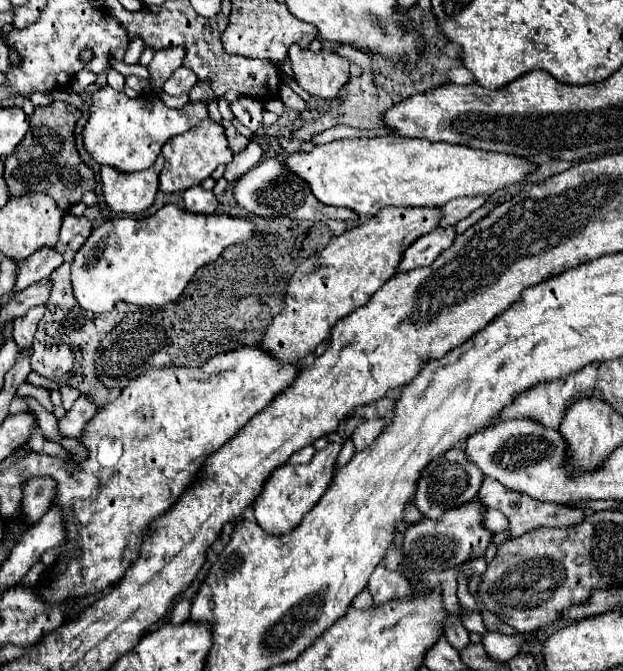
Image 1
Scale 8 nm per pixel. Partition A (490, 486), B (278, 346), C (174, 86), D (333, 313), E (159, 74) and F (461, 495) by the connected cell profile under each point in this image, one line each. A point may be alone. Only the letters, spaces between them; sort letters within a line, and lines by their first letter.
A
B D
C
E
F

